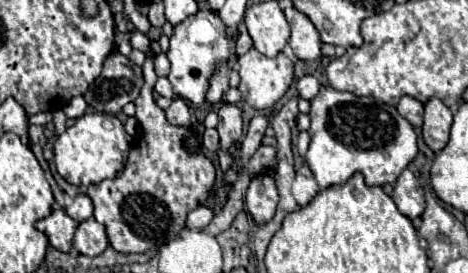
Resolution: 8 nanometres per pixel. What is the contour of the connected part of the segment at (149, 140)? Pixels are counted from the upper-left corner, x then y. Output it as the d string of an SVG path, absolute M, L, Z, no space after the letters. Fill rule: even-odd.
M133 30L131 46L147 54L143 64L145 86L135 100L135 116L143 126L143 136L133 144L125 170L117 178L103 180L87 188L87 196L91 196L95 206L95 220L105 226L109 244L123 254L161 248L163 244L175 240L185 228L187 214L205 204L215 184L213 164L203 154L189 156L183 148L181 140L187 136L187 128L171 126L165 112L153 100L153 84L157 82L157 74L153 70L151 40L139 30Z

